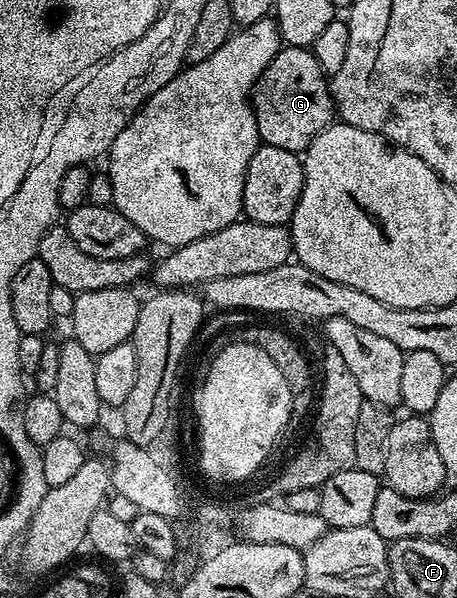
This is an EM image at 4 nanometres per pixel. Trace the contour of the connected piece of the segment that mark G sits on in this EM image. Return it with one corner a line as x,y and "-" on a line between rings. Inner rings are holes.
285,45
270,64
262,72
262,76
256,81
252,88
252,114
256,117
258,132
263,145
274,148
286,148
297,152
307,151
308,145
314,141
326,127
334,122
334,103
332,101
332,87
329,75
312,54
311,49
306,46

